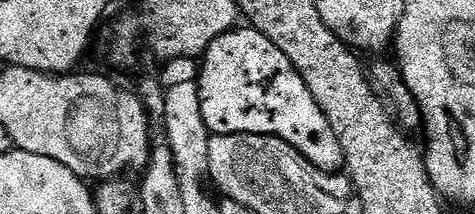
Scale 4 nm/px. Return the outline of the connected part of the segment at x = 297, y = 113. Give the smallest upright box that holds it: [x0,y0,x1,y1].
[197,26,344,172]

